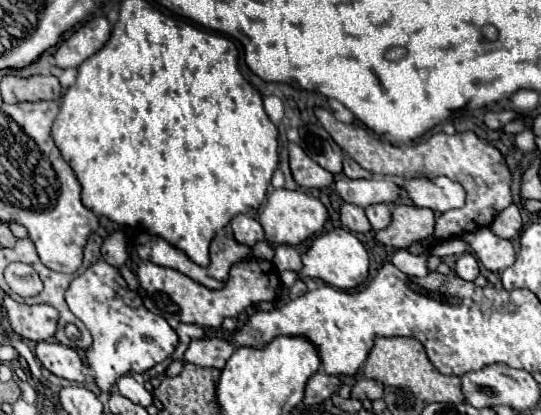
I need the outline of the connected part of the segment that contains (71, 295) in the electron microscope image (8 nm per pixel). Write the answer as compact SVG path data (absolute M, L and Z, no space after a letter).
M96 261L72 281L66 291L66 303L92 335L92 345L84 349L84 355L96 385L106 395L110 395L118 377L152 369L156 363L166 361L178 345L178 335L168 321L150 313L140 295L128 289L118 269L106 261Z

